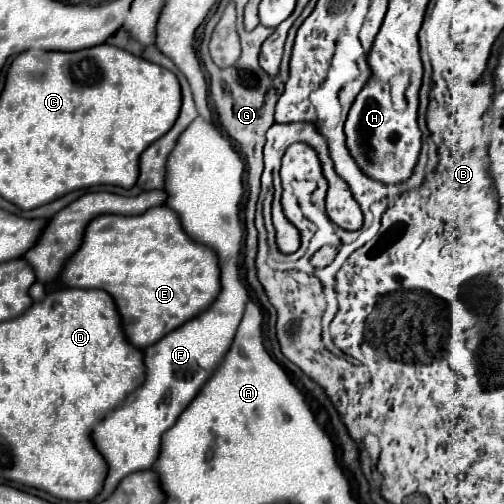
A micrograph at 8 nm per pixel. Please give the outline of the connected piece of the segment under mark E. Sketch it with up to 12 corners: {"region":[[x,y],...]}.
{"region":[[178,214],[90,220],[58,276],[146,348],[220,294]]}

